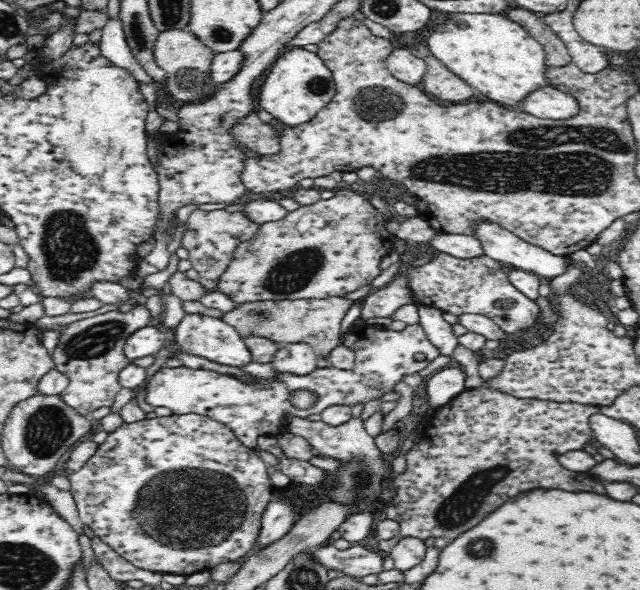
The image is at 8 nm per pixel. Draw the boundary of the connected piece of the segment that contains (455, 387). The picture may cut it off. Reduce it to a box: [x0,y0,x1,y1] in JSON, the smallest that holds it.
[425,367,466,407]

